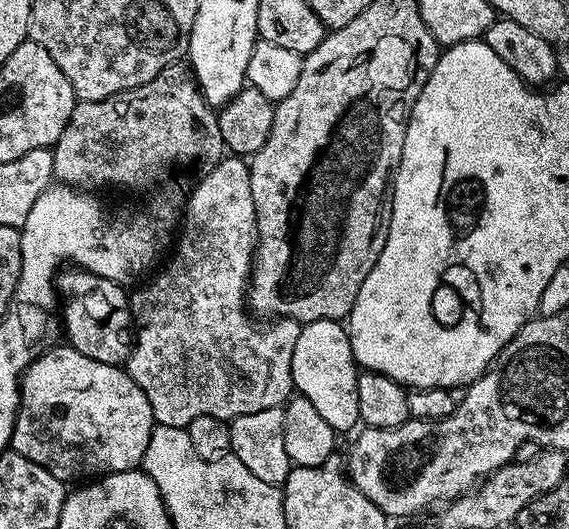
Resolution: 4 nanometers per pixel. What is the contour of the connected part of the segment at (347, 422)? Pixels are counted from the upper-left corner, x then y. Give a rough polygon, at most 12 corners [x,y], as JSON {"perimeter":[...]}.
{"perimeter":[[349,338],[296,341],[294,391],[335,433],[359,426]]}

